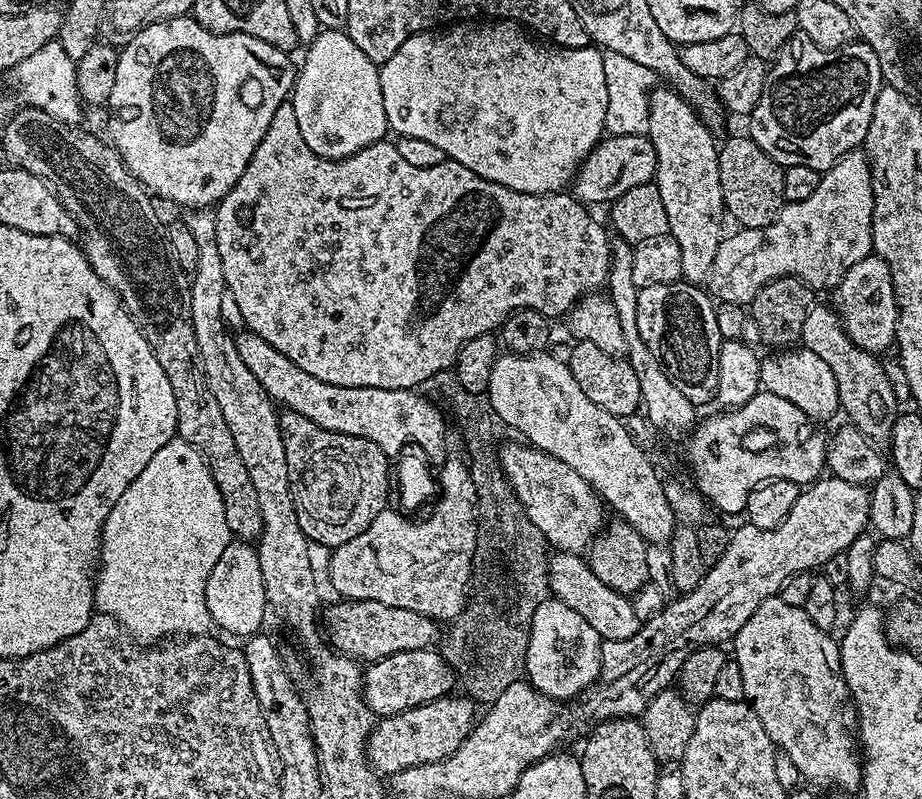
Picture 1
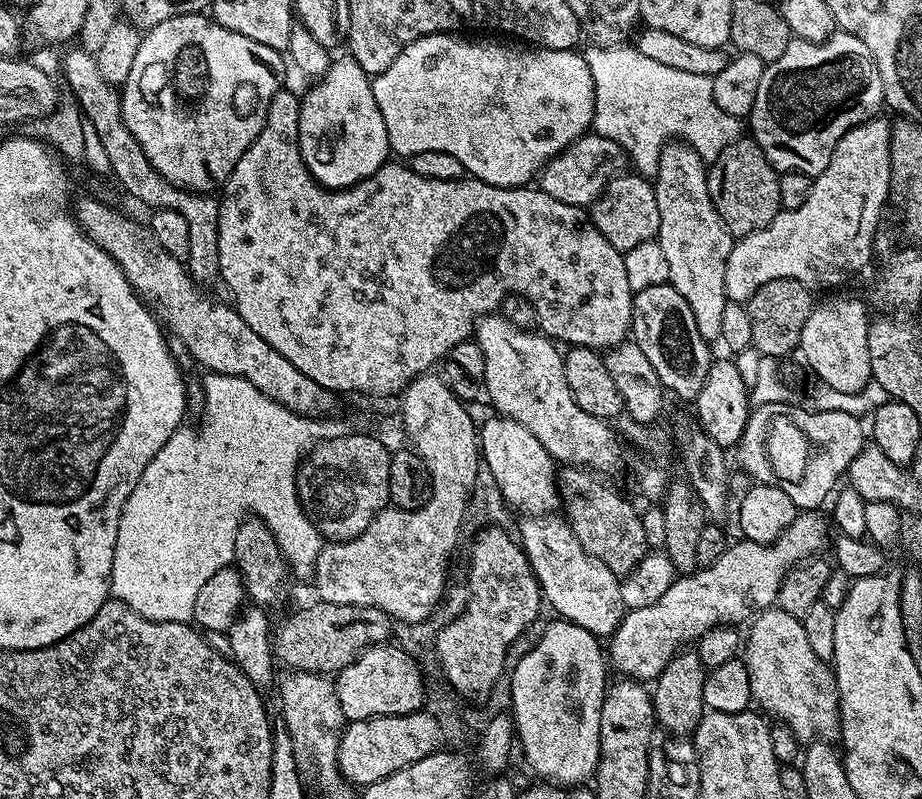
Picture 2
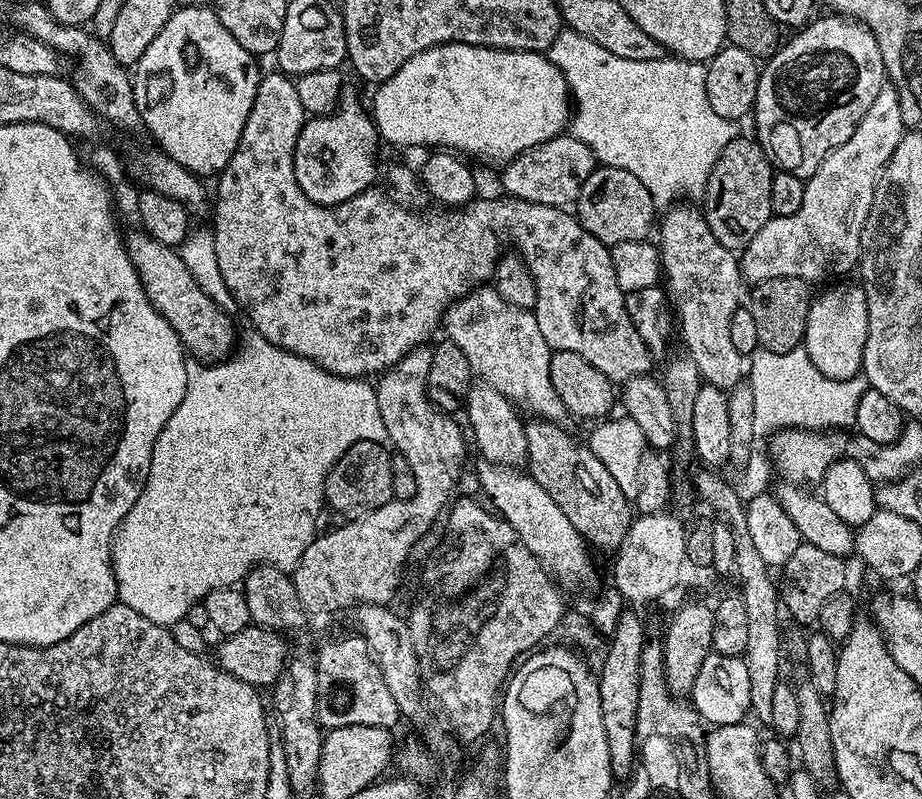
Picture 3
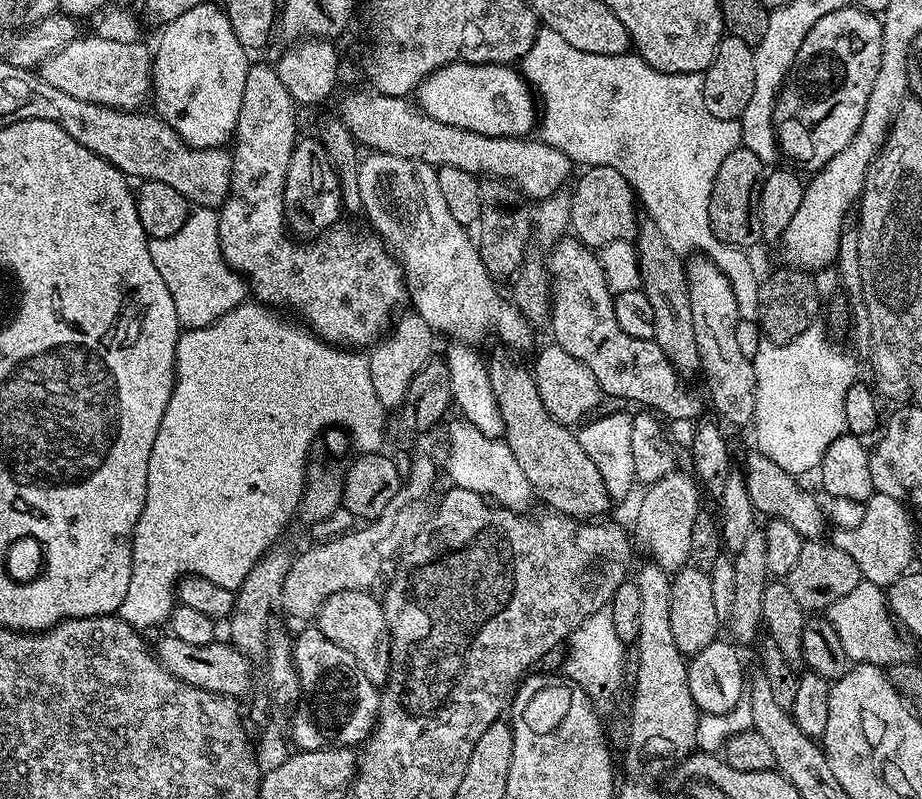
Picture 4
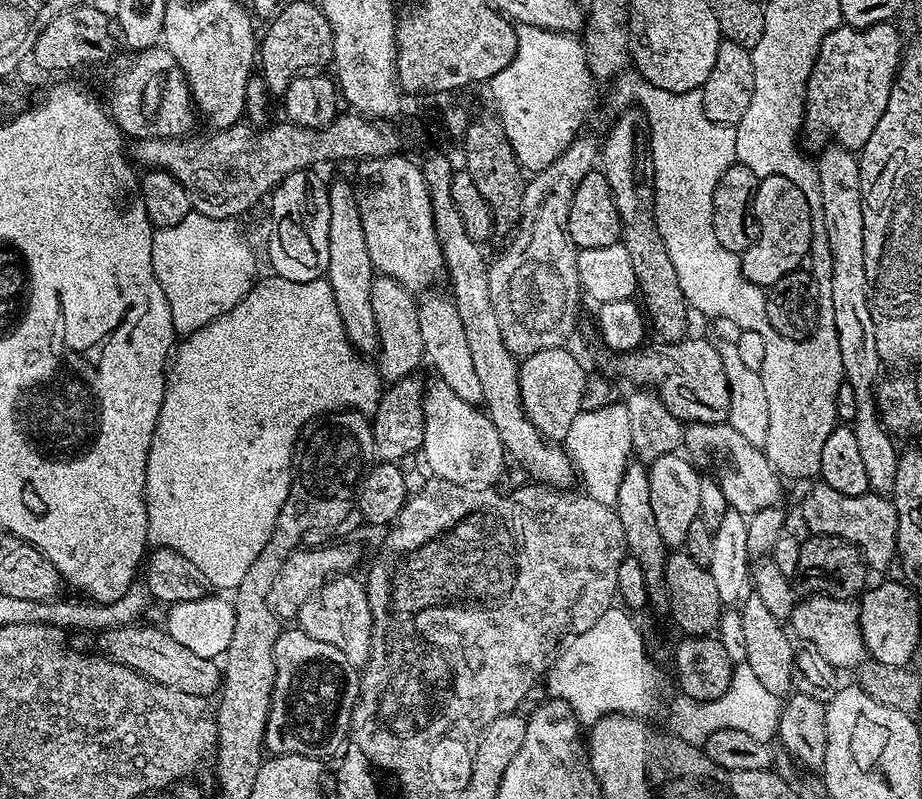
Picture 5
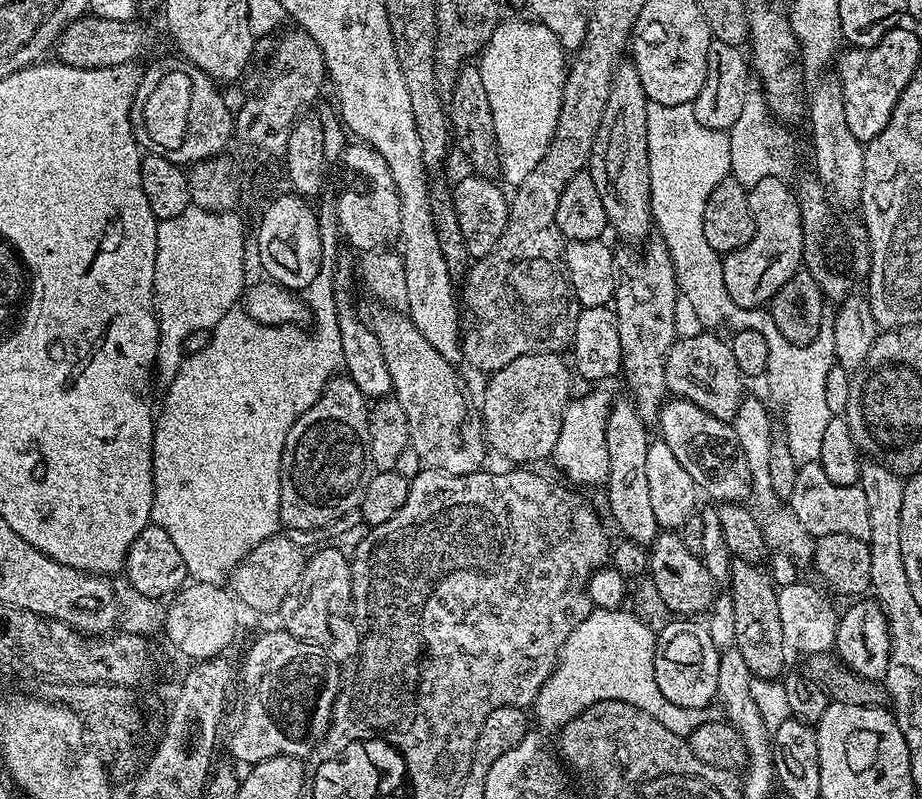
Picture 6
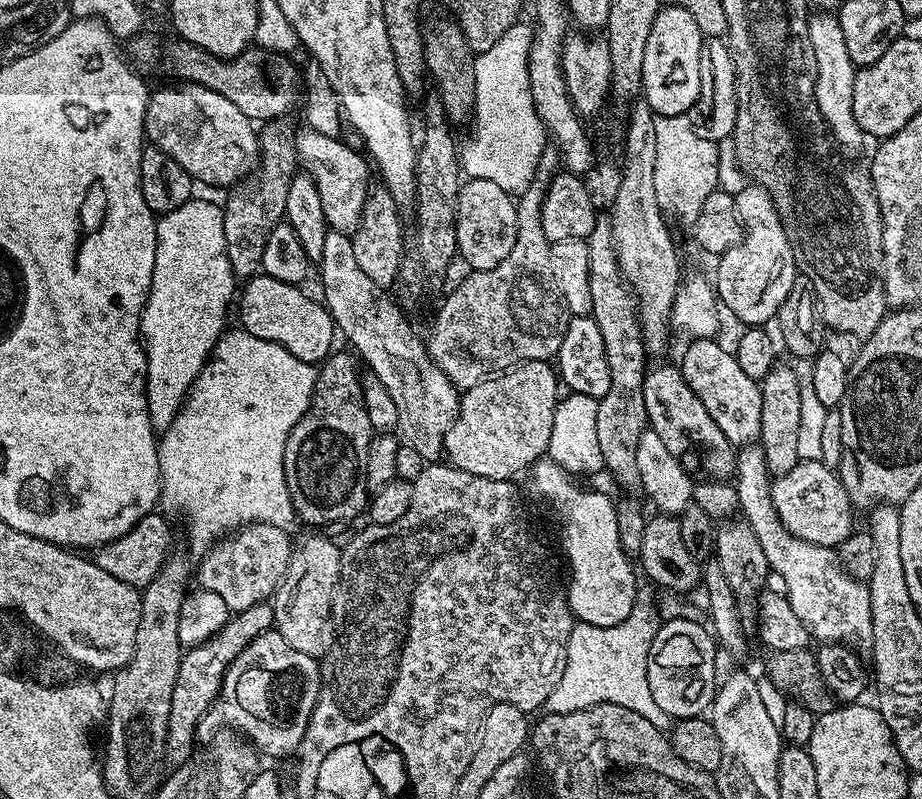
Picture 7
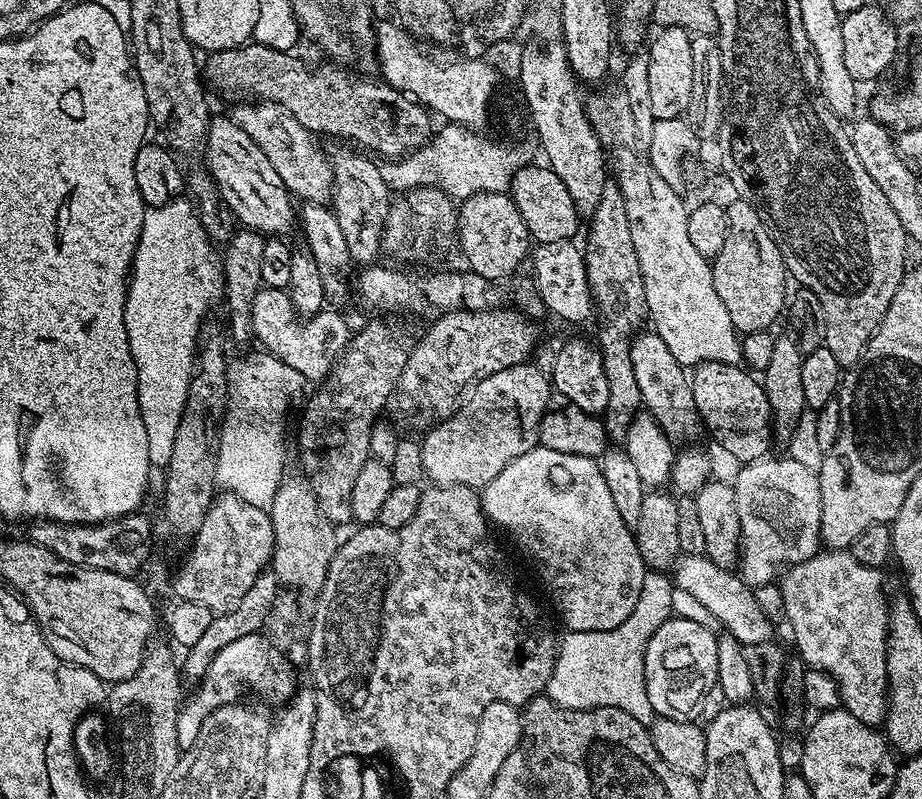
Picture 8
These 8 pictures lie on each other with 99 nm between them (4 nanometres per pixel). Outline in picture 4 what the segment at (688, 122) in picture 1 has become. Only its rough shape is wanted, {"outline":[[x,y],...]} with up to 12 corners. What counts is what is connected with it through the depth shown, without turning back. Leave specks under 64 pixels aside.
{"outline":[[686,264],[691,317],[715,415],[753,423],[752,361],[738,350],[730,282]]}

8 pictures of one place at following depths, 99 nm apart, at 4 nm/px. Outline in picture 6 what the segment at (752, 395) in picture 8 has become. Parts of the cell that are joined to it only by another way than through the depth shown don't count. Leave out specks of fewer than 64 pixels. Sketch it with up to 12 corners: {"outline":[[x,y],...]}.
{"outline":[[681,335],[668,392],[731,422],[746,395],[732,345]]}

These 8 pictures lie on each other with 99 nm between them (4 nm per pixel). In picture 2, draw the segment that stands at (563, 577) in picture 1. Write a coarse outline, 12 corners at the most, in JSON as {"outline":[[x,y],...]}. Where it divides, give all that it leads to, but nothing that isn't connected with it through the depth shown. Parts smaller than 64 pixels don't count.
{"outline":[[528,514],[518,543],[547,607],[597,638],[626,611],[621,577],[567,519]]}

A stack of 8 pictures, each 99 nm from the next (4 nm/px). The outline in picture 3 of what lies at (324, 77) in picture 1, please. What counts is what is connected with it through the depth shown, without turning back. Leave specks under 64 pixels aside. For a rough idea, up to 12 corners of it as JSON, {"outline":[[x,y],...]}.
{"outline":[[341,99],[299,125],[294,174],[315,204],[369,187],[371,115]]}

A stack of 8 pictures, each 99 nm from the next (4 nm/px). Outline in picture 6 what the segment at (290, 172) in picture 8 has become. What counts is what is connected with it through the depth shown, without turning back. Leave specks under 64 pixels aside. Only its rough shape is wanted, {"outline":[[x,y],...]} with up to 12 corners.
{"outline":[[352,142],[360,176],[337,199],[341,237],[361,253],[400,235],[400,196],[386,158]]}

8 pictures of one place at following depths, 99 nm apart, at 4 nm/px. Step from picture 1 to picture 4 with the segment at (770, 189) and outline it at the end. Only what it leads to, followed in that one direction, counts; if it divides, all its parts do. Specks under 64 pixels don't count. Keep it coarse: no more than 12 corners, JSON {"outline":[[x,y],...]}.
{"outline":[[736,148],[710,190],[710,226],[751,249],[764,235],[766,164]]}

